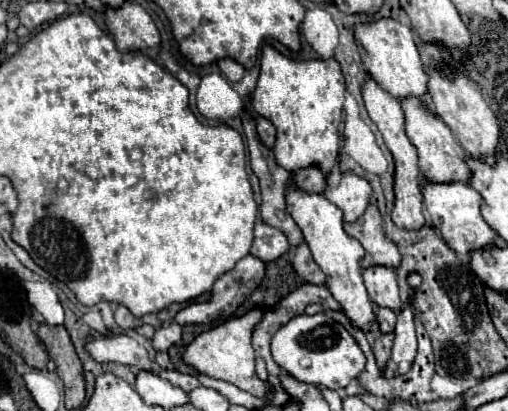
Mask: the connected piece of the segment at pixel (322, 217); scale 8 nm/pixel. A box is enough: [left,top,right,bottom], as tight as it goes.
[287,185,379,331]

